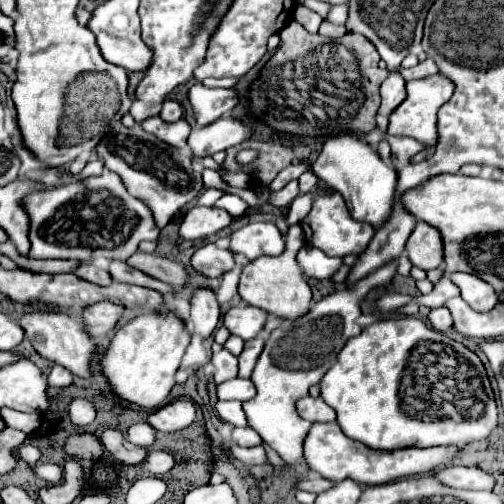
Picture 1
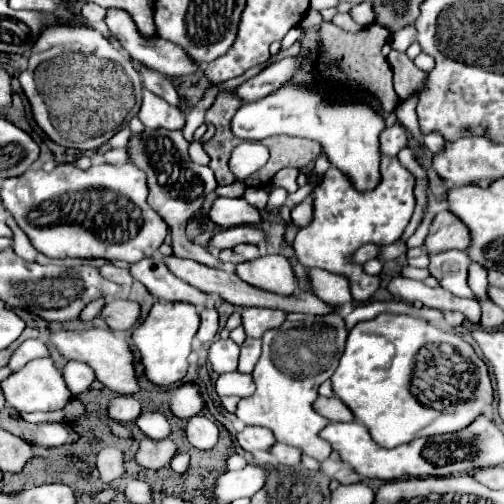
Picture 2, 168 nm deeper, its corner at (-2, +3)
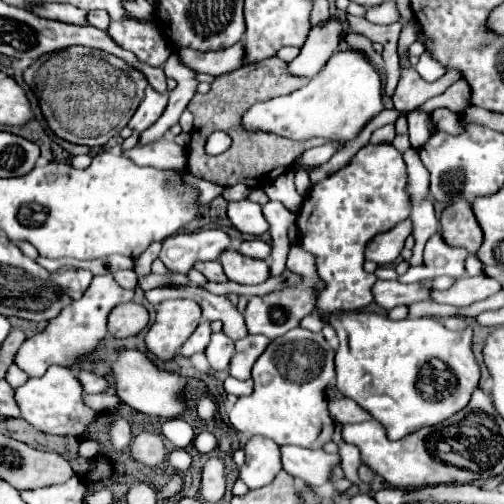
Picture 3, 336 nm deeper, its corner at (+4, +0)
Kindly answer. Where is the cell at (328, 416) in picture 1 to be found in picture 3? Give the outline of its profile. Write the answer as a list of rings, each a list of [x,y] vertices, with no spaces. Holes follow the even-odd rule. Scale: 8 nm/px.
[[[340,398],[340,400],[332,400],[328,404],[330,416],[342,424],[358,424],[358,422],[366,422],[372,420],[370,412],[362,410],[362,406],[358,406],[354,400],[350,398]]]

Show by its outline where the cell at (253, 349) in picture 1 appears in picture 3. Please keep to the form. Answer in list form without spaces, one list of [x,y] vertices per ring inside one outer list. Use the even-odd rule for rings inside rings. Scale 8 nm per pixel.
[[[246,336],[246,338],[238,340],[236,354],[230,364],[230,376],[238,378],[238,380],[248,380],[254,362],[260,358],[260,354],[266,350],[266,346],[270,342],[272,340],[266,336]]]

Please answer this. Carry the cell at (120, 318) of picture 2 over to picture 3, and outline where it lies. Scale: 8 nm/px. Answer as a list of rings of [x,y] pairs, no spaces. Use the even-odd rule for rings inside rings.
[[[124,302],[118,304],[108,316],[108,330],[114,338],[130,338],[142,332],[148,324],[150,316],[142,304]]]

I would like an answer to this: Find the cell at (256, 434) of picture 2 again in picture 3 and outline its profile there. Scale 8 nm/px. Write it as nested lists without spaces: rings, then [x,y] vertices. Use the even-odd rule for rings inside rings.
[[[254,436],[244,446],[246,462],[240,468],[240,478],[248,488],[260,488],[274,480],[274,476],[282,470],[280,464],[280,446],[274,440],[264,436]]]

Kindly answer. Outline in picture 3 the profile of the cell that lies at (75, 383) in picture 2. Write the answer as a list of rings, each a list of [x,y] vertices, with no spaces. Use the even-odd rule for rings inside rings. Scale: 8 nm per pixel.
[[[80,370],[78,380],[82,382],[82,388],[84,388],[86,394],[102,394],[102,392],[106,392],[110,388],[110,382],[106,380],[106,376],[98,376],[94,372]]]

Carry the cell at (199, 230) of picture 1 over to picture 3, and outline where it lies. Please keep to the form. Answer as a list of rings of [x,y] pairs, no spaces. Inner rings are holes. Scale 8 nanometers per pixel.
[[[240,200],[240,202],[230,202],[228,204],[228,218],[232,220],[232,224],[244,232],[244,234],[252,234],[252,236],[260,236],[264,232],[268,232],[268,222],[262,214],[262,206],[250,200]]]

